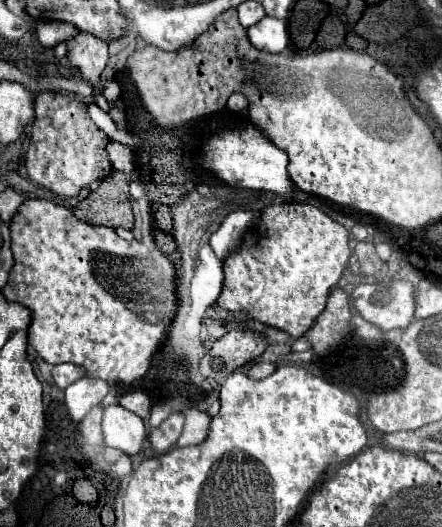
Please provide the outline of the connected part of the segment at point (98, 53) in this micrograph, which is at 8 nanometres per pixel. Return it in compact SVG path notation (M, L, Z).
M78 33L66 43L70 49L70 63L82 73L84 79L88 79L92 85L98 85L102 69L108 63L108 43L90 33Z

